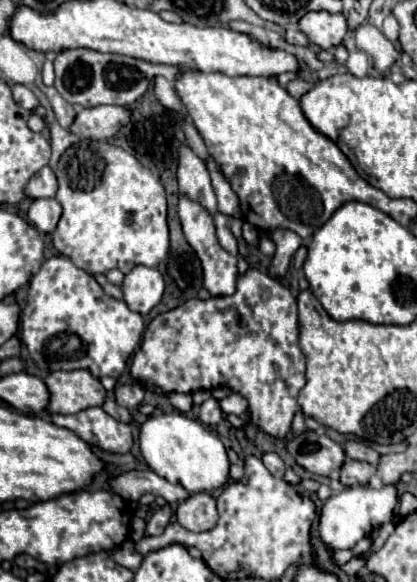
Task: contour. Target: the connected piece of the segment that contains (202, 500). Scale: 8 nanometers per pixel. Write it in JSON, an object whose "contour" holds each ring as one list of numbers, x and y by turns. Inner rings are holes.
{"contour":[[192,494,188,500,180,502,176,510,178,522,192,530,192,532,206,532,216,526,218,510,216,510,216,498,212,494]]}

